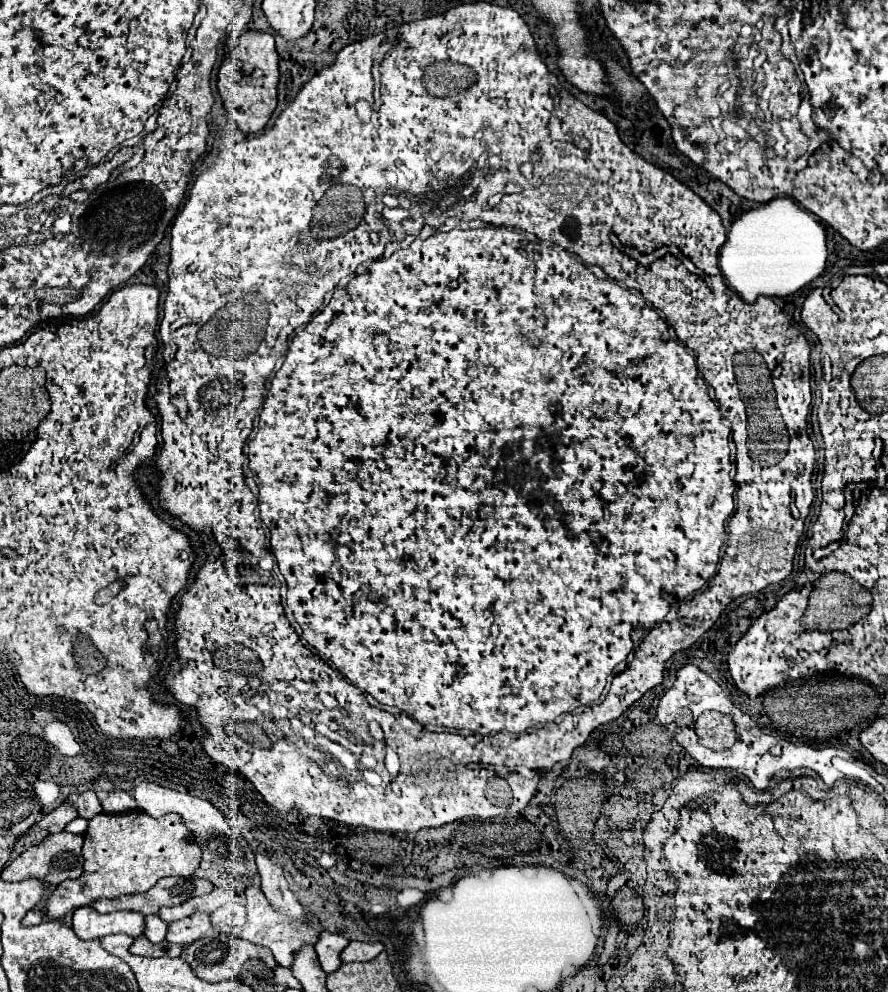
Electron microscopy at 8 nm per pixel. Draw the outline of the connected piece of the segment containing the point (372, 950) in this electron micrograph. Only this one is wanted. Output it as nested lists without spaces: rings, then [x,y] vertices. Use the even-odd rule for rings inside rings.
[[[351,942],[343,954],[341,962],[367,962],[373,960],[383,950],[383,944],[367,944],[367,942]]]

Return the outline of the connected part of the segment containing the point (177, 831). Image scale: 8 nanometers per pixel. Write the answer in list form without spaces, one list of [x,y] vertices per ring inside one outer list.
[[[135,810],[125,814],[97,814],[89,820],[89,828],[85,832],[85,844],[83,844],[83,874],[77,880],[65,880],[57,886],[57,890],[47,900],[45,914],[49,918],[63,918],[67,912],[77,910],[81,906],[89,906],[97,898],[117,898],[123,894],[139,894],[147,892],[157,884],[163,876],[193,876],[193,870],[201,862],[201,848],[195,842],[187,842],[187,836],[191,832],[185,828],[181,816],[169,814],[161,820],[151,818],[149,814]]]

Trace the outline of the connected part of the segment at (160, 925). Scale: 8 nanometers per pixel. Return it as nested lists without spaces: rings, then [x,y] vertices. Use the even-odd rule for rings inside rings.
[[[145,916],[145,936],[153,942],[159,944],[165,940],[165,932],[167,932],[167,922],[163,922],[159,916]]]

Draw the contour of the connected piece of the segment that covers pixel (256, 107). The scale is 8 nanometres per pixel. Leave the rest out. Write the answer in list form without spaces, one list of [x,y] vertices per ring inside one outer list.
[[[247,30],[239,36],[237,48],[227,54],[219,68],[217,88],[223,98],[229,116],[239,124],[245,134],[257,134],[265,128],[277,106],[277,82],[279,82],[279,60],[275,52],[273,36],[259,30]]]

